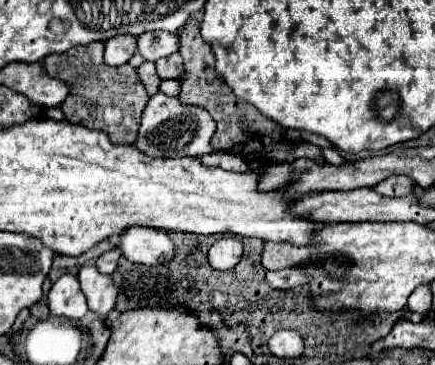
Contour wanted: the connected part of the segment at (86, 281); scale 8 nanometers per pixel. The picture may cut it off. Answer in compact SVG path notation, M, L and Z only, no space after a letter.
M85 265L79 271L79 283L81 291L87 297L87 305L93 313L97 313L101 319L109 315L109 311L115 309L117 299L117 287L113 285L109 275L101 275L93 265Z

